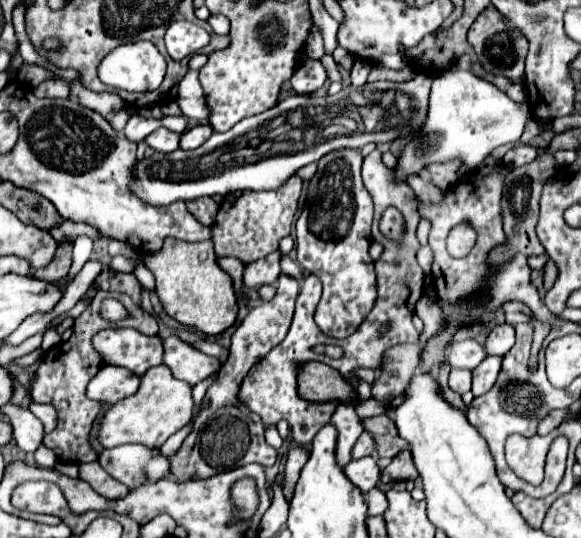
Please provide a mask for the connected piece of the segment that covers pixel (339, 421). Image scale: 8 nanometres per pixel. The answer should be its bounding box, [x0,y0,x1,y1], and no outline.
[330,404,362,466]

